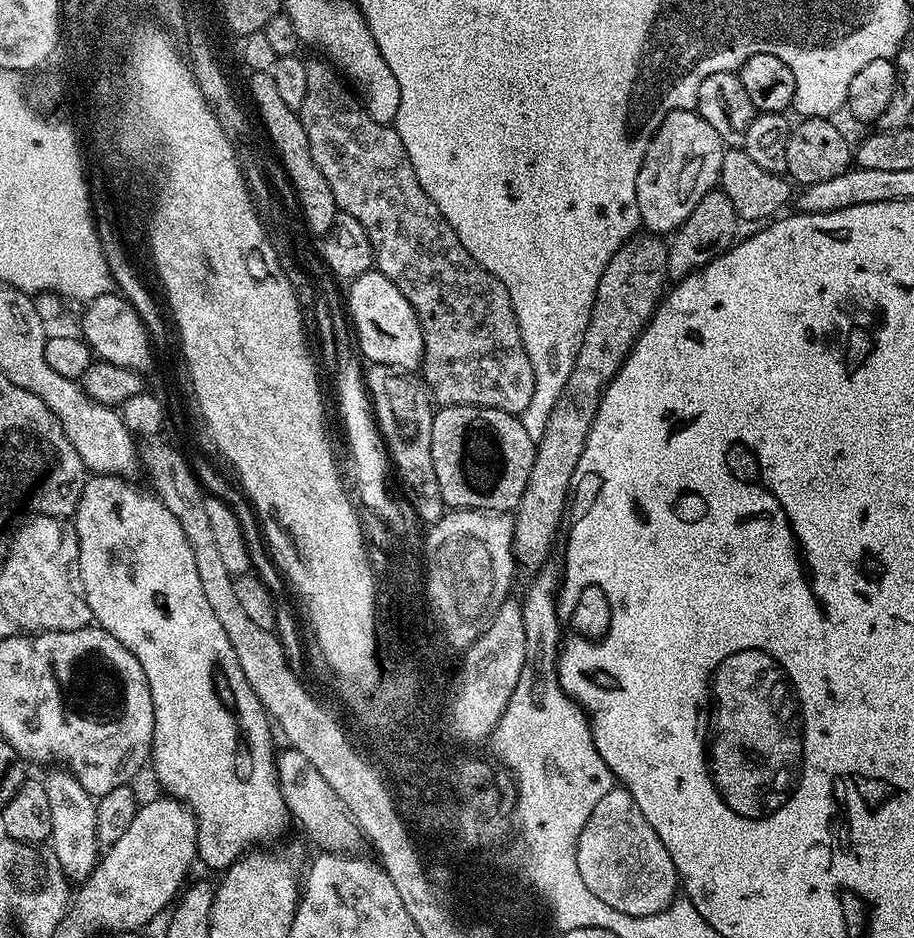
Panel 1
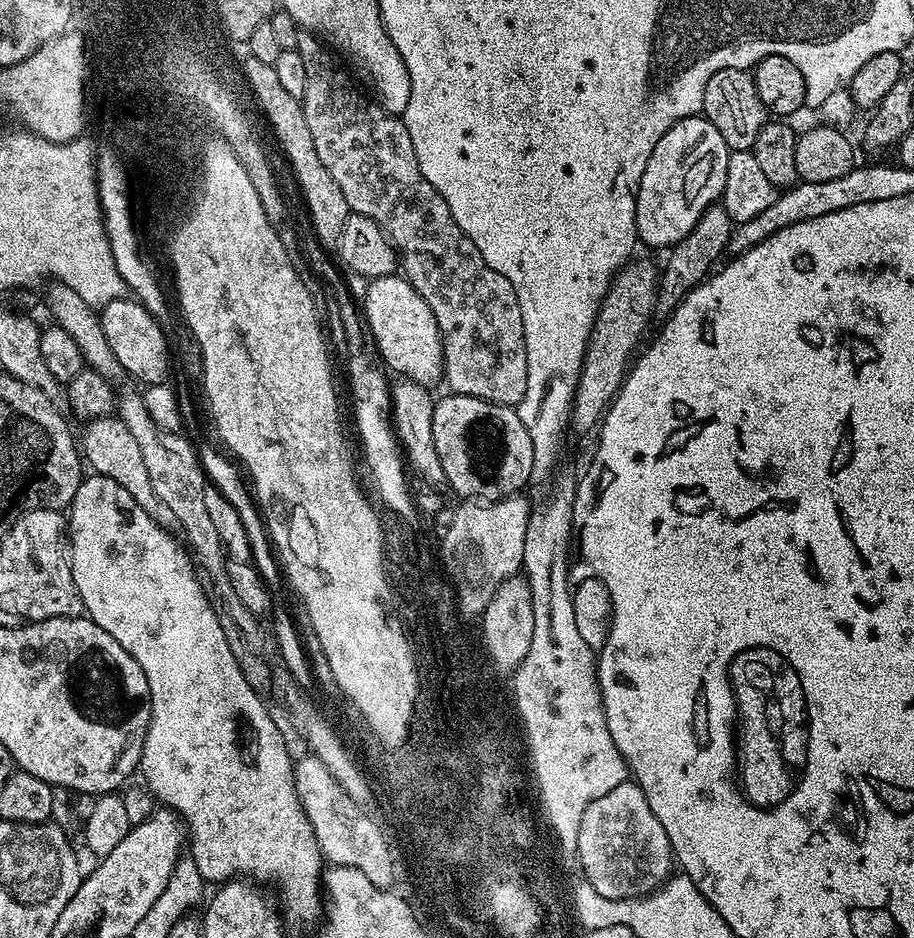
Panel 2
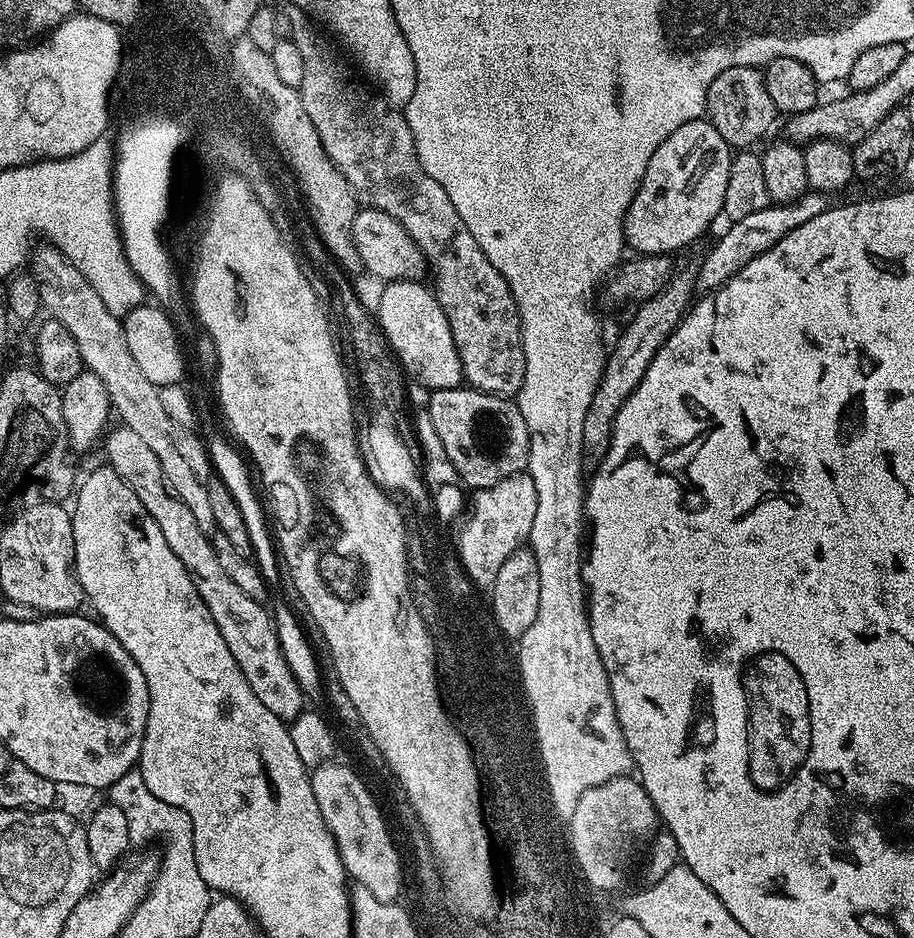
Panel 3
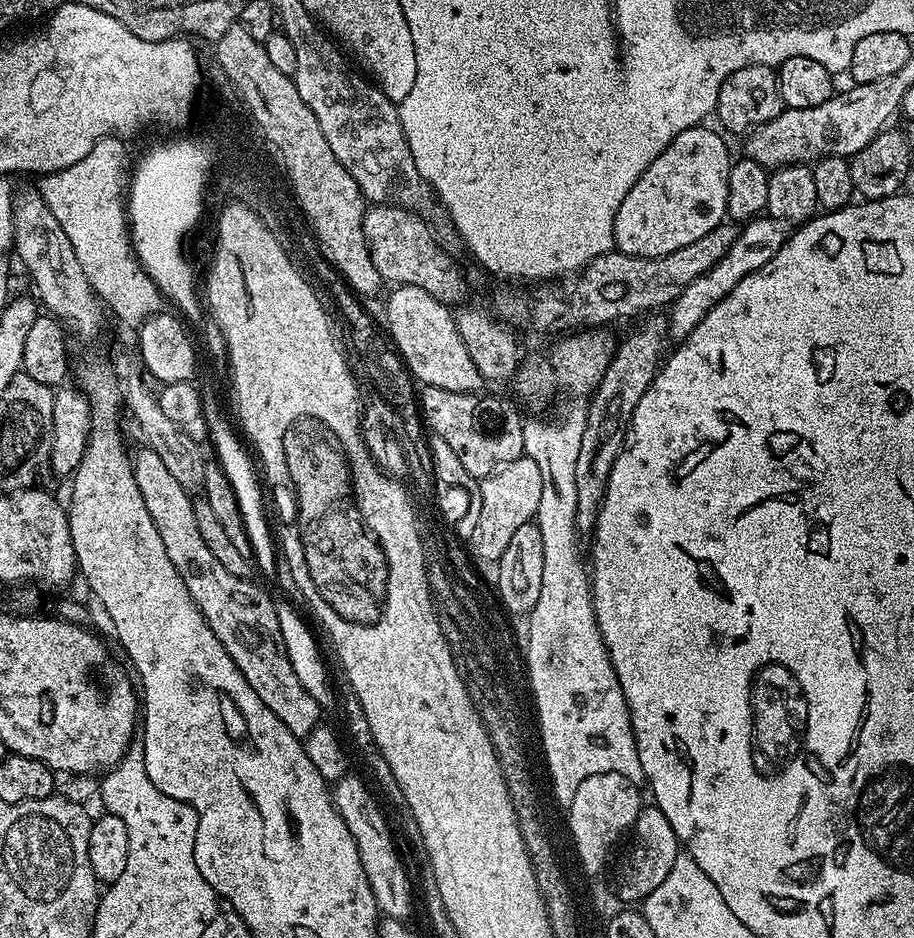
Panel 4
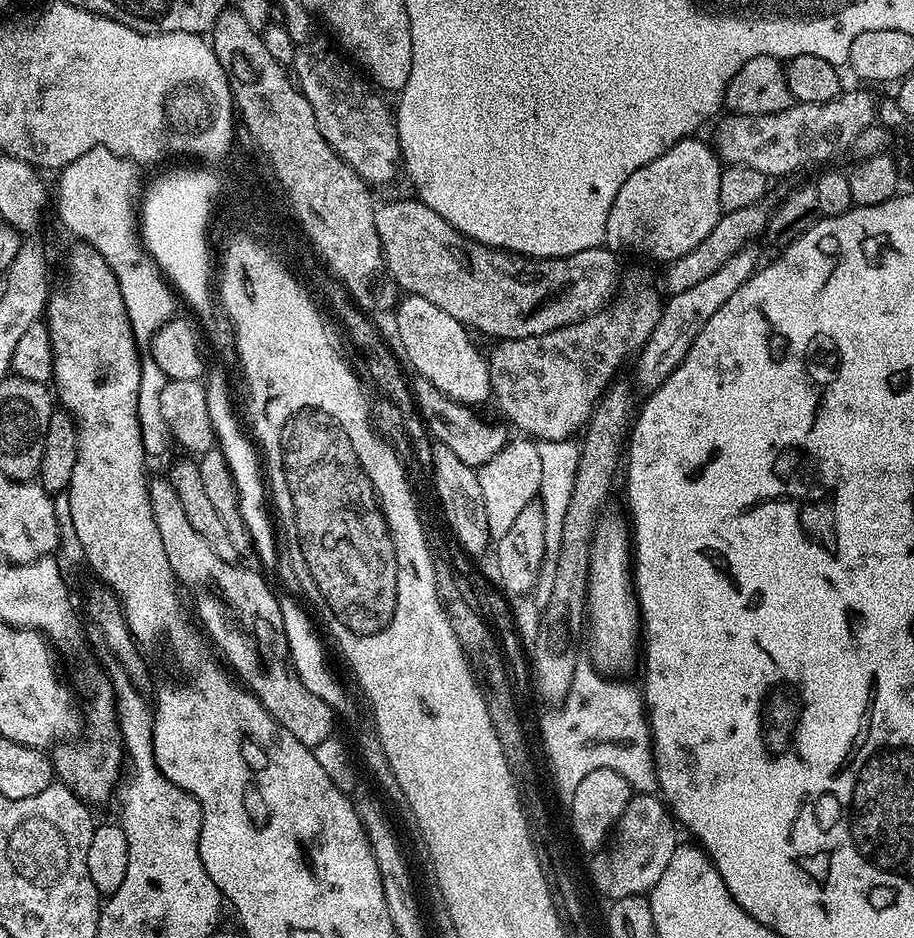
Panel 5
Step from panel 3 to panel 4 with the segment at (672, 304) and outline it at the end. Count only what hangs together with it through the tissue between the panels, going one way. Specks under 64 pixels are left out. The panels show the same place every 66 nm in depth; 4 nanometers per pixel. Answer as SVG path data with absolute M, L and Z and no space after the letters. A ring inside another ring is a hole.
M648 314L640 322L624 341L621 339L617 343L616 353L610 358L610 366L606 366L606 374L602 374L602 382L598 382L586 404L586 430L582 430L582 446L578 450L574 469L574 483L578 494L576 531L580 534L591 533L596 527L610 470L614 466L614 458L618 458L624 448L624 433L628 431L628 423L632 421L634 406L638 406L642 394L646 394L646 390L652 387L652 379L656 377L666 350L667 315Z

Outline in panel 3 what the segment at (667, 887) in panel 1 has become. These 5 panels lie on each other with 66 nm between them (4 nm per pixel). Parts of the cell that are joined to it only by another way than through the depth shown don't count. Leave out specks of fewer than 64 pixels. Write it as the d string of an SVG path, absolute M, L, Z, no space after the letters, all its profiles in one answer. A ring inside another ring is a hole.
M635 775L616 776L610 782L602 782L598 786L590 786L583 792L574 806L573 817L570 818L566 830L575 841L576 854L580 857L584 872L592 880L593 887L601 893L612 892L624 880L632 859L640 847L649 843L650 837L657 831L658 817L656 808L650 802L650 794Z

